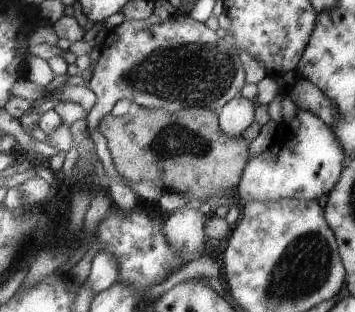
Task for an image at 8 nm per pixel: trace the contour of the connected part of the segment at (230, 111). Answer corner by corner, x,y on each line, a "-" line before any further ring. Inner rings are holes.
238,94
217,111
219,114
219,127
228,135
241,136
243,130
254,122
256,107
254,101

